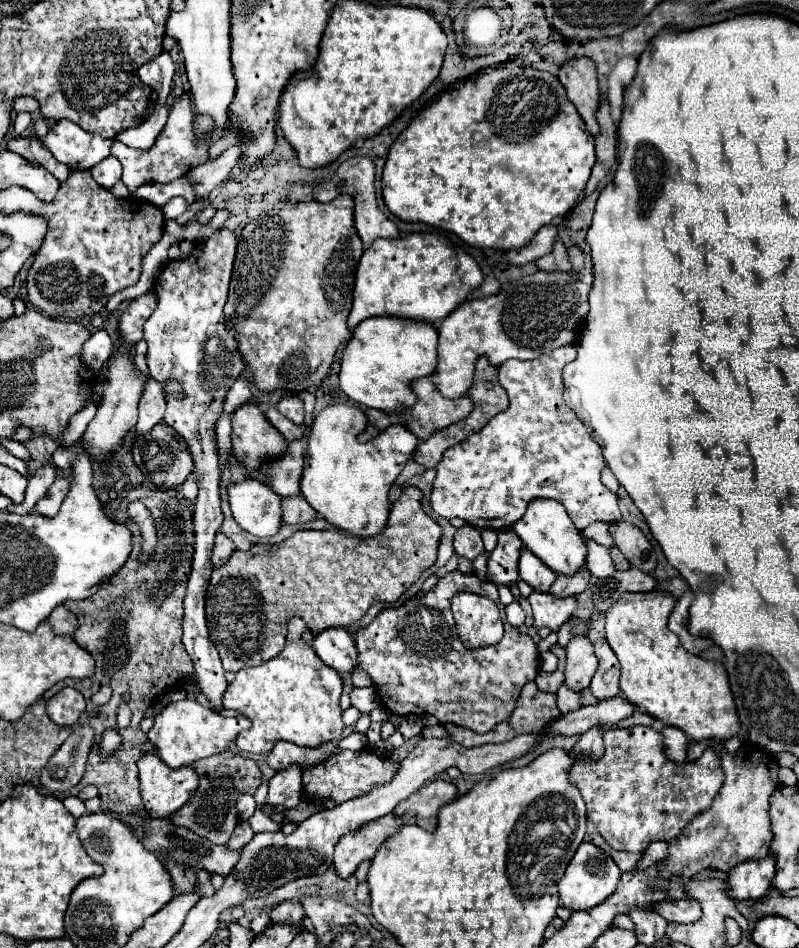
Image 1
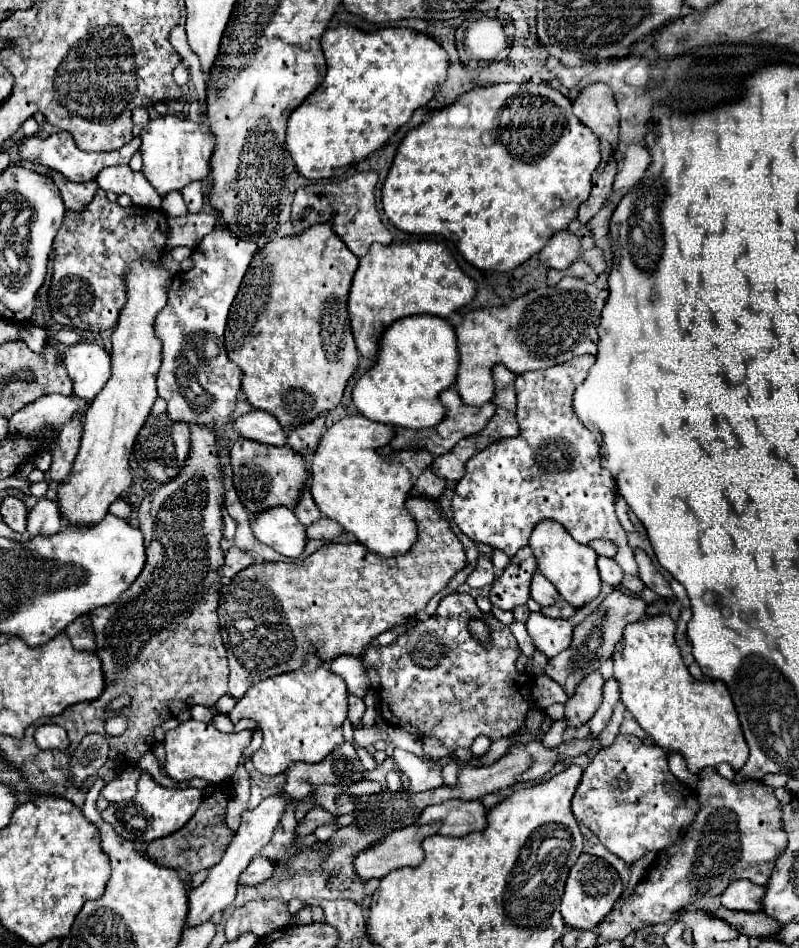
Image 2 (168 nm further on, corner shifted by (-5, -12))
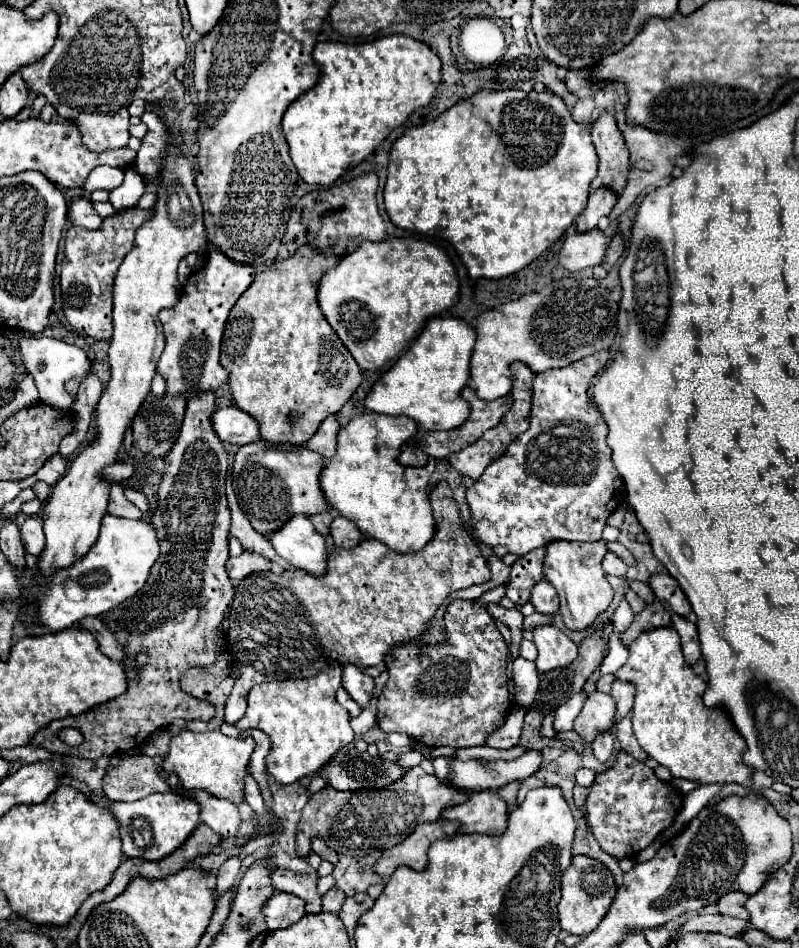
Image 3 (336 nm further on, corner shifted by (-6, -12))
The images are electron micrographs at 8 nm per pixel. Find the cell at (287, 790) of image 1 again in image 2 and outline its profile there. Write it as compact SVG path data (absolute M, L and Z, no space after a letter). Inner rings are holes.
M269 796L257 808L243 812L241 826L235 832L235 836L233 836L227 852L223 854L221 862L215 864L209 870L207 880L199 888L189 890L189 918L187 918L187 926L199 926L201 922L209 920L215 912L221 912L223 908L227 908L235 900L235 890L237 890L239 874L247 868L251 858L271 840L273 830L279 824L283 812L285 812L285 800L279 798L279 796Z

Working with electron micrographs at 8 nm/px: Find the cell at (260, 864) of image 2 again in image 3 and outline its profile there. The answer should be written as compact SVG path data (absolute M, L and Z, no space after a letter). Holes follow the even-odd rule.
M276 868L272 872L270 880L278 892L288 892L288 894L294 894L294 896L306 900L306 912L308 914L320 912L322 900L316 896L316 878L312 878L308 874L298 874L292 870Z

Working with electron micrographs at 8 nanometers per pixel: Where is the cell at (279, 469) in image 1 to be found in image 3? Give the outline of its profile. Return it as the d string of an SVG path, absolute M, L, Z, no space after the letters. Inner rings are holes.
M328 510L328 512L322 512L322 514L314 514L314 516L310 516L310 522L314 524L314 528L322 534L322 536L326 536L328 534L328 528L330 528L330 522L332 522L332 518L336 516L336 510Z

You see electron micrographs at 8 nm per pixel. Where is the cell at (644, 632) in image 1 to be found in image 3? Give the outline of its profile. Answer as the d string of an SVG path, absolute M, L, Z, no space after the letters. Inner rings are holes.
M654 628L642 632L630 646L630 658L624 668L620 668L614 676L622 682L630 682L636 688L636 700L632 708L632 724L634 734L640 746L654 758L658 764L666 766L672 776L698 780L700 784L714 784L714 782L738 782L742 786L750 786L752 782L752 768L742 762L746 752L746 742L732 724L730 716L722 708L708 708L702 702L702 694L706 690L706 682L694 674L690 666L684 664L678 632L674 628Z

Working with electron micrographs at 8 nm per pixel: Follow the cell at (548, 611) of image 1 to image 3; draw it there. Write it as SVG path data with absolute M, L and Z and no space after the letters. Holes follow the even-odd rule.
M548 624L534 628L534 644L538 648L536 668L538 672L550 672L552 668L568 666L578 656L578 646L560 628Z

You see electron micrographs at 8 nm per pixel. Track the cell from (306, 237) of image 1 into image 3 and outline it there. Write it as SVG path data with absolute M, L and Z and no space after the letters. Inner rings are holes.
M306 244L290 258L274 260L270 266L258 272L254 282L230 310L222 338L220 364L230 372L234 404L260 424L262 440L302 446L308 438L314 436L326 416L340 412L340 408L350 400L362 382L356 360L340 342L338 334L332 330L318 306L320 280L340 260L340 256L326 256L312 244Z

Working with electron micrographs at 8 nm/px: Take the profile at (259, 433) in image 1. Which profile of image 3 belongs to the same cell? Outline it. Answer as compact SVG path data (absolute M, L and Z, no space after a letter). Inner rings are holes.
M258 440L246 446L240 446L234 456L234 488L240 500L240 508L248 516L250 524L260 532L274 532L288 520L292 514L312 516L316 512L324 512L328 508L320 484L318 474L324 466L324 458L316 456L304 446L290 444L272 444L266 440Z

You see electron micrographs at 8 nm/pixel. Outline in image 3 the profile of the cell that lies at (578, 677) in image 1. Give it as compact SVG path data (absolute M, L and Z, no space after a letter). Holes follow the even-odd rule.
M594 690L588 696L582 712L574 720L574 728L572 730L582 740L592 742L596 732L612 728L612 720L614 720L614 700L612 700L612 696L604 694L600 690Z

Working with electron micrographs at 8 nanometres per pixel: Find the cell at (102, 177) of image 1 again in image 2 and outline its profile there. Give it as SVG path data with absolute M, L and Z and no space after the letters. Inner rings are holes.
M129 166L103 168L97 176L97 184L103 190L113 190L115 194L127 194L133 204L143 208L160 208L162 197L147 182L143 172L133 172Z

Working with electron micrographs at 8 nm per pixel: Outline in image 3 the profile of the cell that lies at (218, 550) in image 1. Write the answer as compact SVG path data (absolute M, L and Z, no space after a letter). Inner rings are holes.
M242 552L240 556L230 558L226 562L226 570L228 570L230 580L242 580L244 576L248 576L252 572L270 570L270 568L272 568L270 560L266 560L262 556L256 556L256 554L250 554L250 552Z

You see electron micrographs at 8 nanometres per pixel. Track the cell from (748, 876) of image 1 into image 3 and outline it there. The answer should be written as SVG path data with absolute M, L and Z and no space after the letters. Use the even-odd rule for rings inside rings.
M734 890L734 892L724 894L724 896L718 900L720 914L748 920L750 914L748 914L748 910L744 908L744 902L746 902L746 900L748 900L748 896L744 896L744 892L740 892L740 890Z

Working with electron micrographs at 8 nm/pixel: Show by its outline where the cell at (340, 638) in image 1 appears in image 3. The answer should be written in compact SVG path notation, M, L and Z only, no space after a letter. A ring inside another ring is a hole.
M344 664L344 678L342 678L342 686L348 690L348 694L360 704L366 706L372 690L374 690L374 678L370 678L368 674L364 674L358 666L354 664Z

